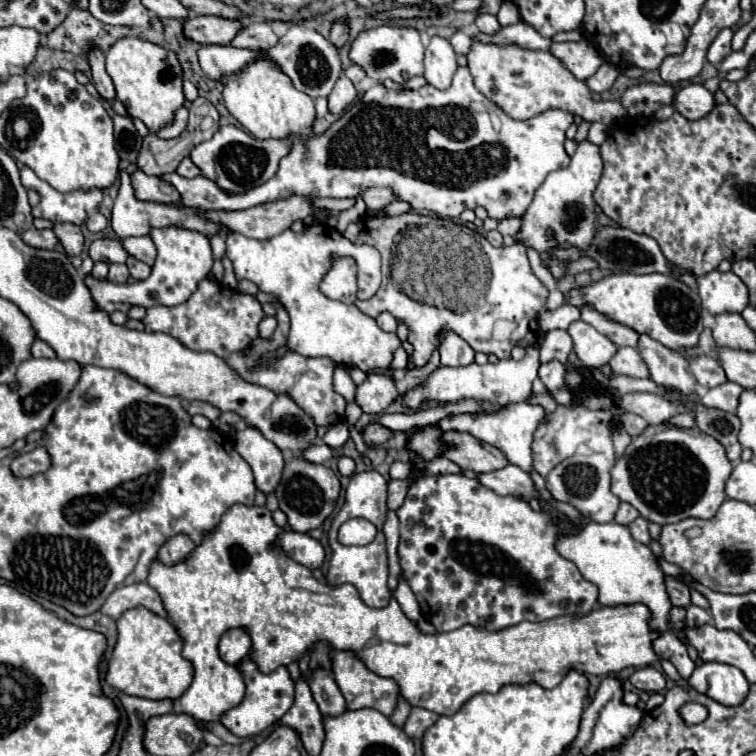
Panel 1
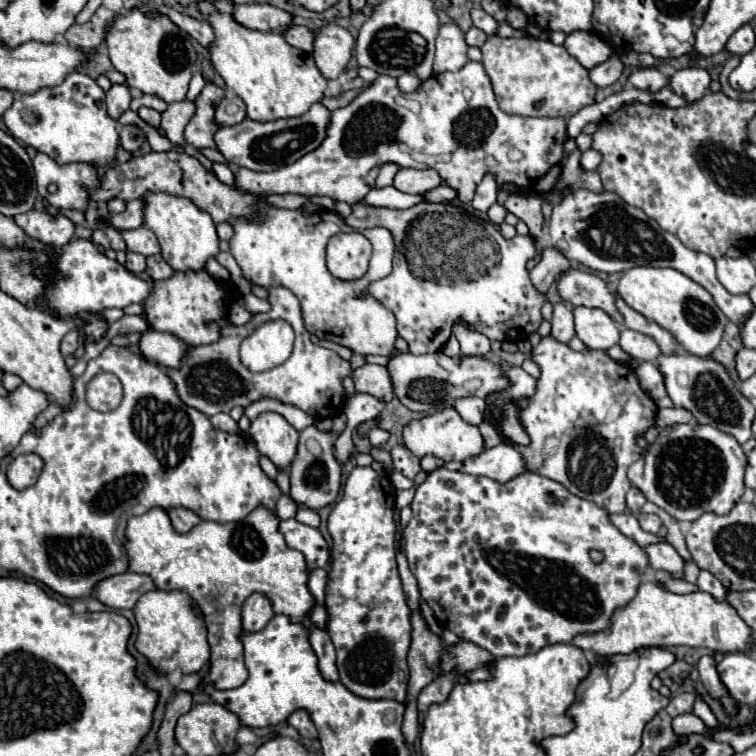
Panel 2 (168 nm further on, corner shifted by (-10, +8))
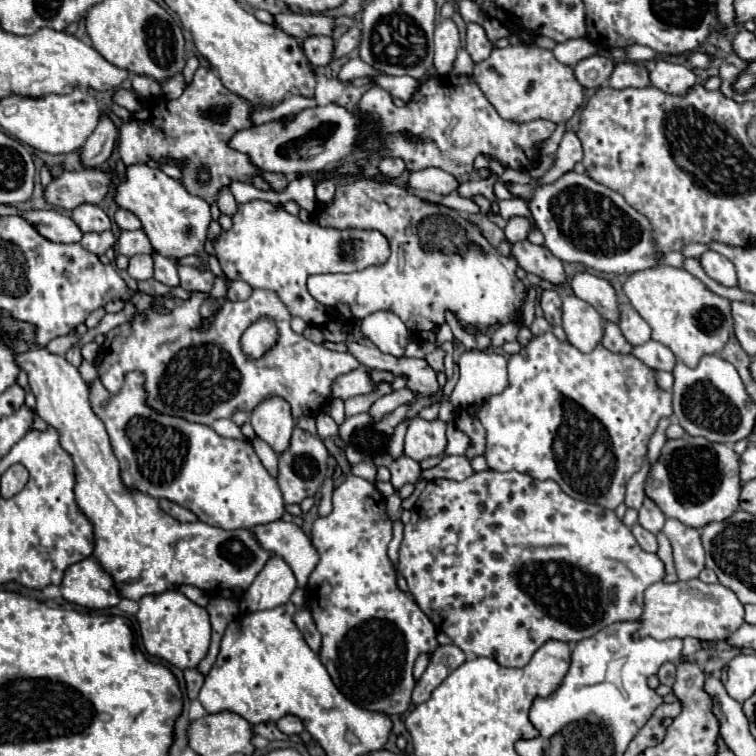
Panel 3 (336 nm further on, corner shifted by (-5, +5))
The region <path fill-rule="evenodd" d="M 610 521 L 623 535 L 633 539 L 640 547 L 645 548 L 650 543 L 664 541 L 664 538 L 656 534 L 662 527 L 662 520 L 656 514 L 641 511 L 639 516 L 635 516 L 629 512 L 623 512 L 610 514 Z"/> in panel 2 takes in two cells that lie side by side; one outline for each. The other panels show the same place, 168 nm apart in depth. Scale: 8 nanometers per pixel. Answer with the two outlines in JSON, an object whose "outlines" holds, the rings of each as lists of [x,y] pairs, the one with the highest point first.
{"outlines":[[[[641,511],[638,520],[641,529],[647,533],[656,534],[662,527],[662,520],[656,514],[648,514]]],[[[629,512],[610,514],[610,521],[612,521],[613,525],[615,525],[623,535],[633,539],[640,547],[645,548],[650,543],[660,543],[664,541],[664,538],[658,537],[657,534],[643,531],[639,524],[638,516]]]]}

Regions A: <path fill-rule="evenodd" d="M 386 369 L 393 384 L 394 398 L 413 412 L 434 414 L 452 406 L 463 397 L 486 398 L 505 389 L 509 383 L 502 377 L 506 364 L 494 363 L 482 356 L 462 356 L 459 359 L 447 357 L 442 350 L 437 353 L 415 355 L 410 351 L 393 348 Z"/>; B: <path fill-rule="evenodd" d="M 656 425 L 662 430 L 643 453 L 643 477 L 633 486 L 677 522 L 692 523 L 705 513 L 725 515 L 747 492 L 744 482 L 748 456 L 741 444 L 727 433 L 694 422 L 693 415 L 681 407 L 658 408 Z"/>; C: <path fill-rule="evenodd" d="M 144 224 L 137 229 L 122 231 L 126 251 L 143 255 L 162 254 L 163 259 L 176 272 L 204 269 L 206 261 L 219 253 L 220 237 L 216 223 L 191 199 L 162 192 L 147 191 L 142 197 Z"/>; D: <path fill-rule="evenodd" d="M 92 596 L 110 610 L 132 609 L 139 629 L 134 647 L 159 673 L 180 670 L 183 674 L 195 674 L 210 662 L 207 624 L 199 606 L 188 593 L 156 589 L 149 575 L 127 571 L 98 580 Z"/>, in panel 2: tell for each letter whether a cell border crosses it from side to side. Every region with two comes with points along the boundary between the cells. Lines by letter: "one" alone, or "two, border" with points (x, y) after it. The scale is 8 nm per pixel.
A: one
B: two, border (693, 422), (666, 426), (662, 430)
C: two, border (144, 223), (156, 237), (162, 253)
D: two, border (156, 589), (148, 590), (144, 593), (136, 601), (132, 610)

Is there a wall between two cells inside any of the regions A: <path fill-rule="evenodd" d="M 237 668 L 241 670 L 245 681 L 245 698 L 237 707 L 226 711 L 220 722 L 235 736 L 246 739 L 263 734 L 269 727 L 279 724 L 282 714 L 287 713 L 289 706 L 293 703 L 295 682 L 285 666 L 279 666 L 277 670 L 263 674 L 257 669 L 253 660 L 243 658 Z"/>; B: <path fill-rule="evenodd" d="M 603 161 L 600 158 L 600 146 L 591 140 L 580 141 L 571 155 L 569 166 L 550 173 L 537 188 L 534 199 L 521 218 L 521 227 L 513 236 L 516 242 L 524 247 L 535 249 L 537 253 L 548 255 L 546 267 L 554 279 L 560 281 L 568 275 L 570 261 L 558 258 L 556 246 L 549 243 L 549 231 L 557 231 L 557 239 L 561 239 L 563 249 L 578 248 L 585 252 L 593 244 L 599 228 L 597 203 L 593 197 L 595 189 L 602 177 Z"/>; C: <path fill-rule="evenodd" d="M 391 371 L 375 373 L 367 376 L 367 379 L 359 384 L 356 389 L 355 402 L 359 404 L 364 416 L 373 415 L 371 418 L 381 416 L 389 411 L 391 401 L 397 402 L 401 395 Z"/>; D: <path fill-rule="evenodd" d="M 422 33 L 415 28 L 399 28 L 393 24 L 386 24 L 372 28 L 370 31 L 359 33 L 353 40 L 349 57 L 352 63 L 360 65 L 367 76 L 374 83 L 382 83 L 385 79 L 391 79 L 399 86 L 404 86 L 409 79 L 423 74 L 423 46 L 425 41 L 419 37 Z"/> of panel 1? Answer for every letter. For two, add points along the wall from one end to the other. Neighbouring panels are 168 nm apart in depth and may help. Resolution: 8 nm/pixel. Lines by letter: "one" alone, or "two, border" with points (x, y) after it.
A: one
B: one
C: one
D: one

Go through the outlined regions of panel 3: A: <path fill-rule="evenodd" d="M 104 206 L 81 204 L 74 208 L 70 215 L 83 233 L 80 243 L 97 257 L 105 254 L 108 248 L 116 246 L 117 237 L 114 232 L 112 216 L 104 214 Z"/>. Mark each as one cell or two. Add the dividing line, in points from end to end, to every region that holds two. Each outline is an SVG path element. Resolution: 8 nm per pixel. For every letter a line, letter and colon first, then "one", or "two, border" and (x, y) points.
A: two, border (112, 230), (107, 229), (83, 233)

